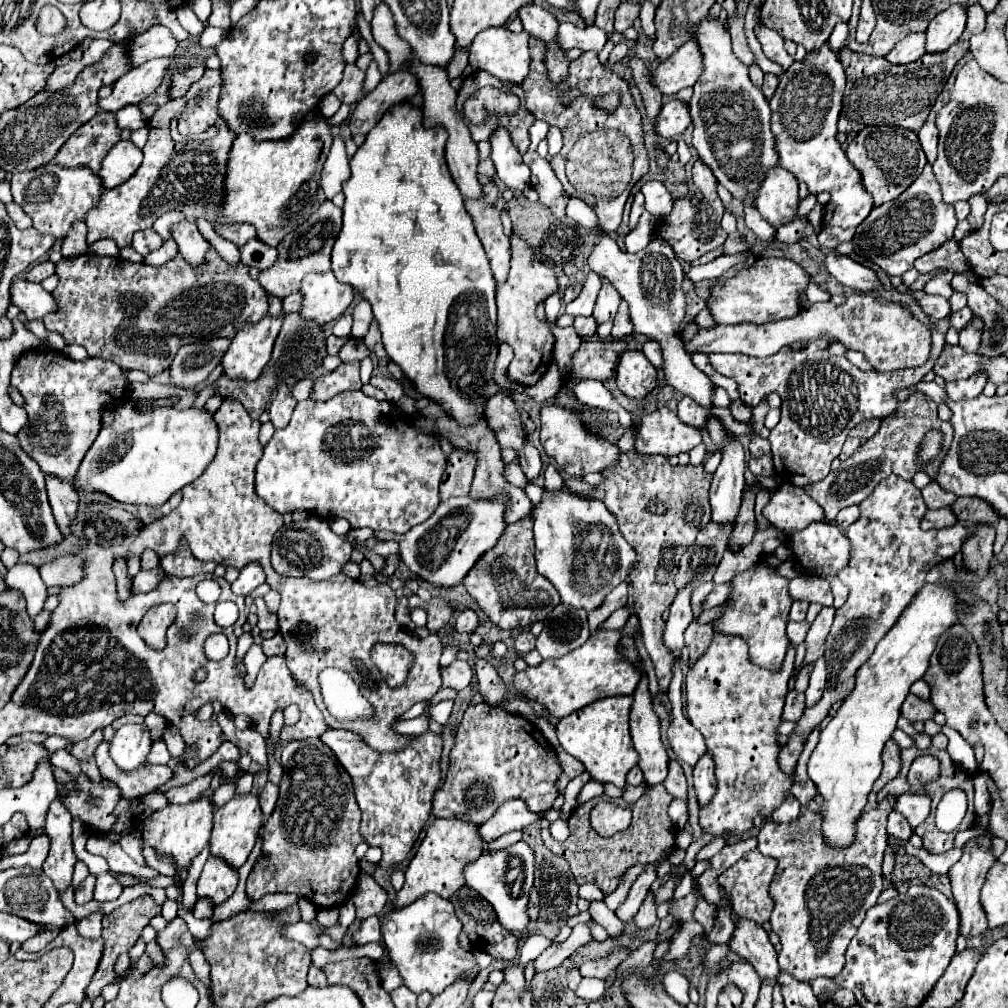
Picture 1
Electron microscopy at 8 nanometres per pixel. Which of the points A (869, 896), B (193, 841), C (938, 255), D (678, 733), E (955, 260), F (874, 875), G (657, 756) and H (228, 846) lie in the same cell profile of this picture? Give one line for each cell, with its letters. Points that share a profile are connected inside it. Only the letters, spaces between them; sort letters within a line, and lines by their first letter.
A F
B
C E
D
G
H

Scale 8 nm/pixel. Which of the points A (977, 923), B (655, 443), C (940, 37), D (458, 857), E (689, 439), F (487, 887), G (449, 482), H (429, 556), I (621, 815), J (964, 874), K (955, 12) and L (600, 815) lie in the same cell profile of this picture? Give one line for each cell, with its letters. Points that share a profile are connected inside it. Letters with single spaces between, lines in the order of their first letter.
A J
B E
C K
D
F
G
H
I L

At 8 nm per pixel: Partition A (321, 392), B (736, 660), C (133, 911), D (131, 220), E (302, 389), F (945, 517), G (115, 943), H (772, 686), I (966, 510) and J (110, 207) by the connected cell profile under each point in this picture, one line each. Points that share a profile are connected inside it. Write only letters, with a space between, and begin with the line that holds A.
A
B H
C G
D J
E
F
I

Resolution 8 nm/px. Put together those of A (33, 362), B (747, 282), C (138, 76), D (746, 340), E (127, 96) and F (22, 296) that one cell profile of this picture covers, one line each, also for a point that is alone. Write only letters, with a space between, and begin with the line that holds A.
A
B
C E
D
F

